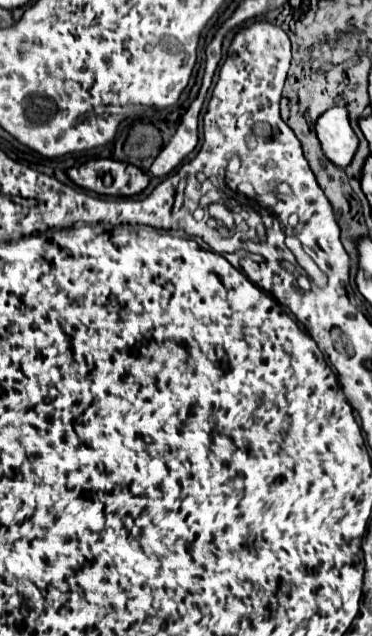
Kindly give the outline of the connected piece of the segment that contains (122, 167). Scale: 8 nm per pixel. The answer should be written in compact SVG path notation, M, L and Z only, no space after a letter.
M114 159L88 161L76 169L68 169L68 177L86 191L112 197L138 195L150 181L142 169Z

